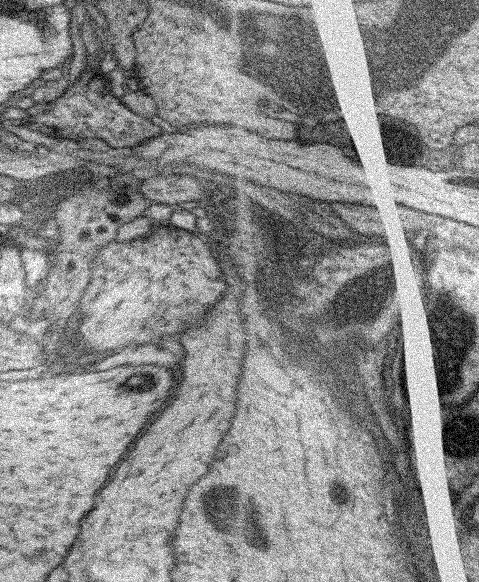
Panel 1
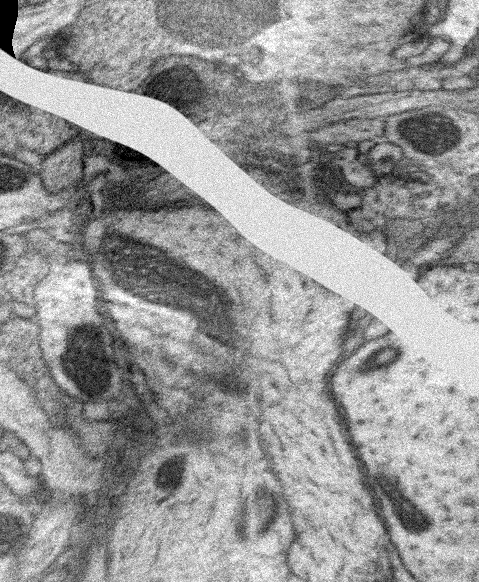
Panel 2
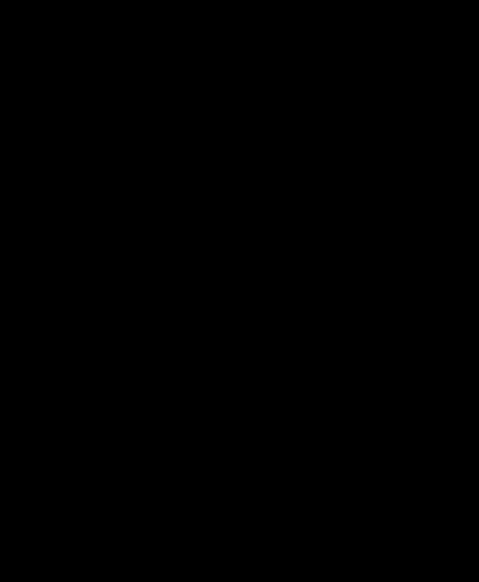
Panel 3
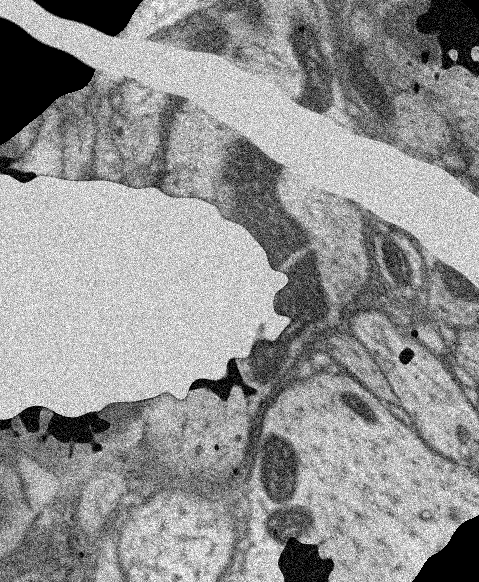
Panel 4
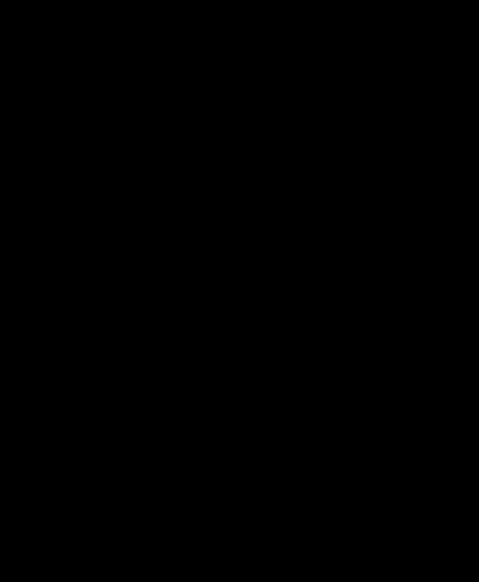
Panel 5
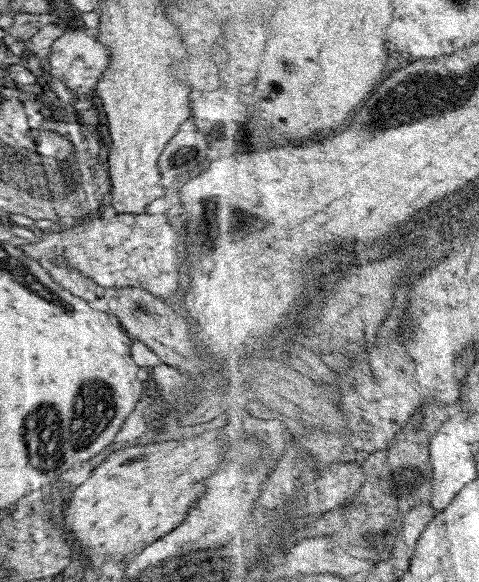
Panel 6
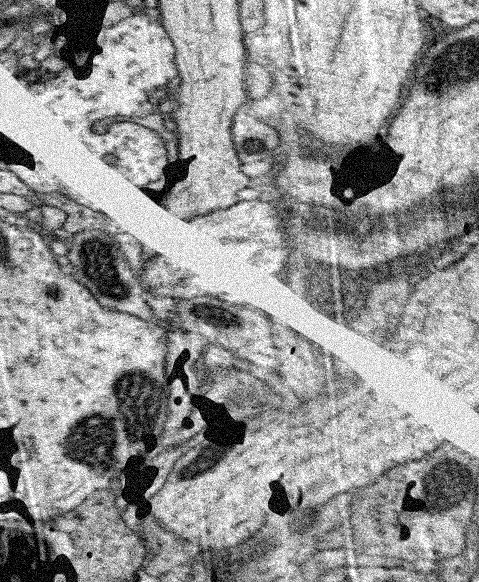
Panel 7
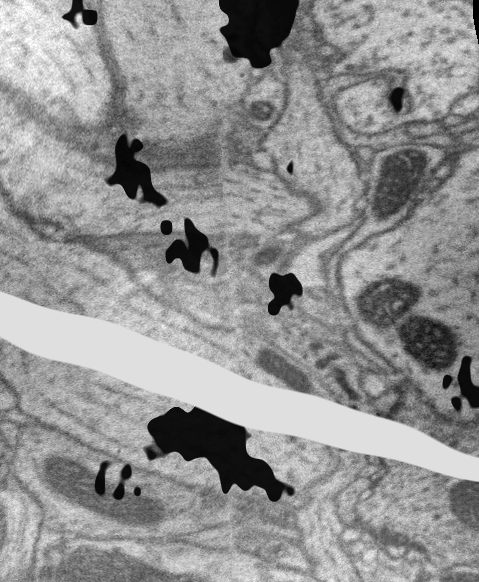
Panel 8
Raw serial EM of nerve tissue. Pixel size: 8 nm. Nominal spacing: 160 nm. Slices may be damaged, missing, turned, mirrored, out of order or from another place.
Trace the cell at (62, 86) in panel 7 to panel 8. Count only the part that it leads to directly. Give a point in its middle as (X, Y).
(398, 16)

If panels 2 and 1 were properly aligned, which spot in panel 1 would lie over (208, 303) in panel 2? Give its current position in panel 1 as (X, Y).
(301, 325)

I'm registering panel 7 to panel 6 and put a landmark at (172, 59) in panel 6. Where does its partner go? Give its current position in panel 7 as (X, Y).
(223, 54)

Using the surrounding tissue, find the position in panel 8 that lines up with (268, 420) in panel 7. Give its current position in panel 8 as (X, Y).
(253, 353)

